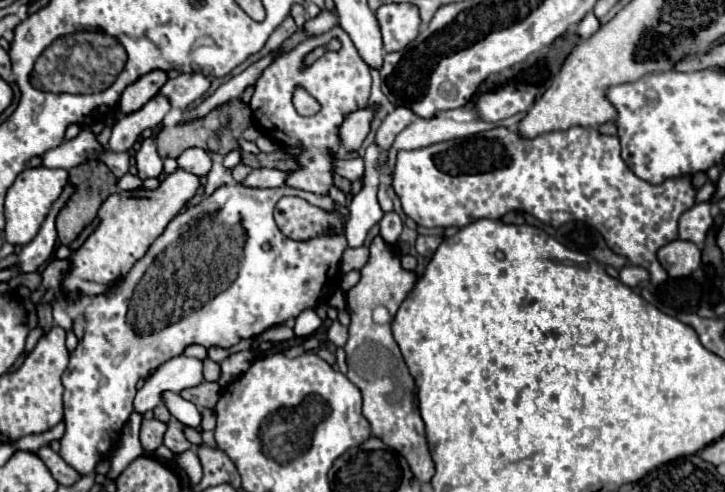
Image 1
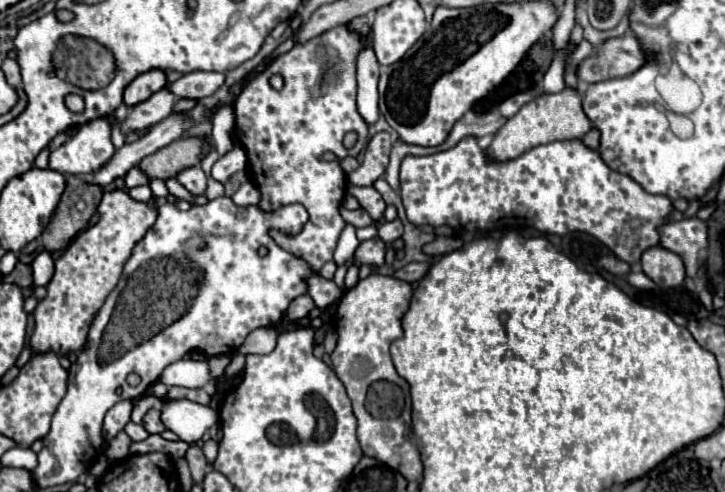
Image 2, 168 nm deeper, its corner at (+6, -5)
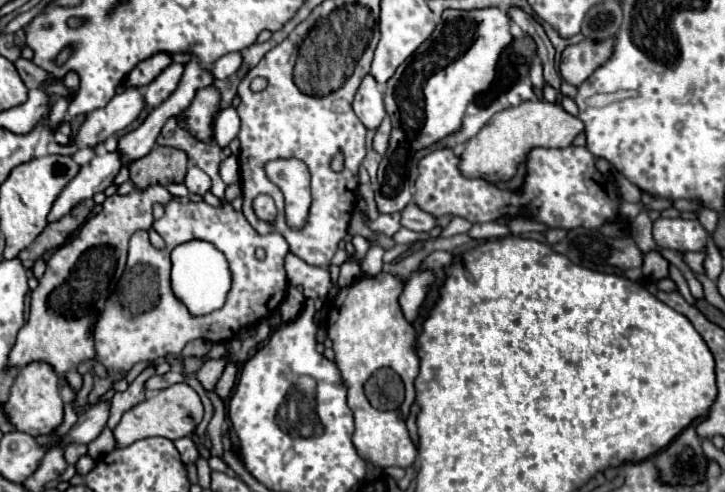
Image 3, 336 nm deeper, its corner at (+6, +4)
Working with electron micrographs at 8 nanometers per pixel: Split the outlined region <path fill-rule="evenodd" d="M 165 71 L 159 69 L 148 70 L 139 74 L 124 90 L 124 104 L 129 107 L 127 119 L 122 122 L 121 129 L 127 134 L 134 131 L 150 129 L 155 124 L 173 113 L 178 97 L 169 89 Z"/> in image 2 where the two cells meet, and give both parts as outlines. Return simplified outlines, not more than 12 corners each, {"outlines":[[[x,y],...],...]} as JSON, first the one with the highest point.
{"outlines":[[[165,71],[139,74],[124,90],[131,109],[168,86]],[[161,88],[129,110],[127,134],[152,128],[173,113],[177,95]]]}

